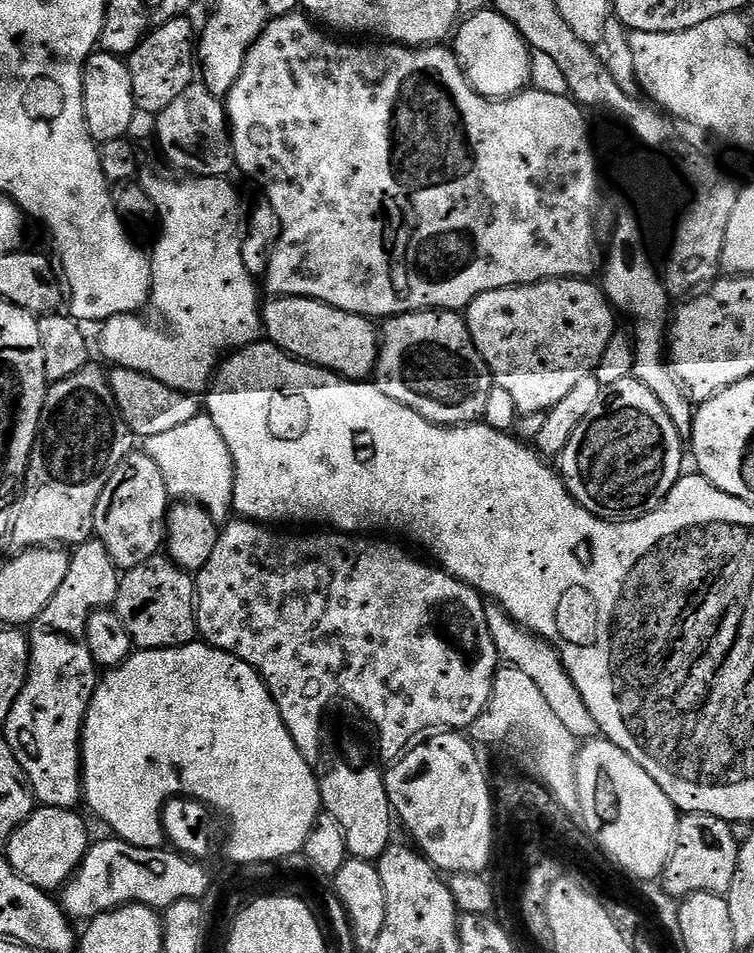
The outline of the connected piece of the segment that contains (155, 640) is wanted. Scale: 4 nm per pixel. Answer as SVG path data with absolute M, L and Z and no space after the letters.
M157 554L142 566L123 573L114 605L116 617L126 626L137 649L181 648L197 639L196 581L175 561Z

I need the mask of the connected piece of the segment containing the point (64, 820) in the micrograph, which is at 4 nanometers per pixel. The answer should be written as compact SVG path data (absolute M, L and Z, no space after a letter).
M37 807L8 839L8 865L22 878L26 878L26 882L38 886L43 892L52 894L55 893L55 888L56 891L63 889L80 869L90 847L88 828L78 813L71 808Z

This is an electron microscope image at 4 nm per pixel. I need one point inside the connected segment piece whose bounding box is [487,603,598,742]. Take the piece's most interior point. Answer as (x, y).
(519, 648)

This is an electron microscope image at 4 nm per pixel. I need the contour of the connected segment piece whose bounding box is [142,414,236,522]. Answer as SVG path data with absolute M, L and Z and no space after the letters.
M207 414L196 416L186 422L186 426L177 426L166 434L143 437L142 450L154 458L158 470L162 470L169 497L177 501L195 501L217 522L227 521L233 515L232 495L236 467L226 442L222 442L222 434L218 434L218 426L214 426Z

